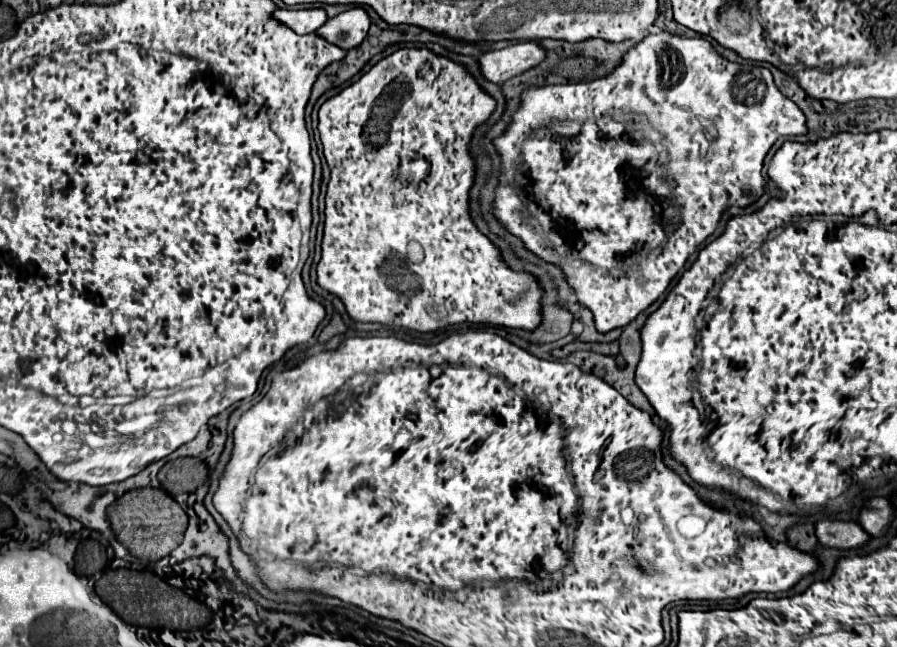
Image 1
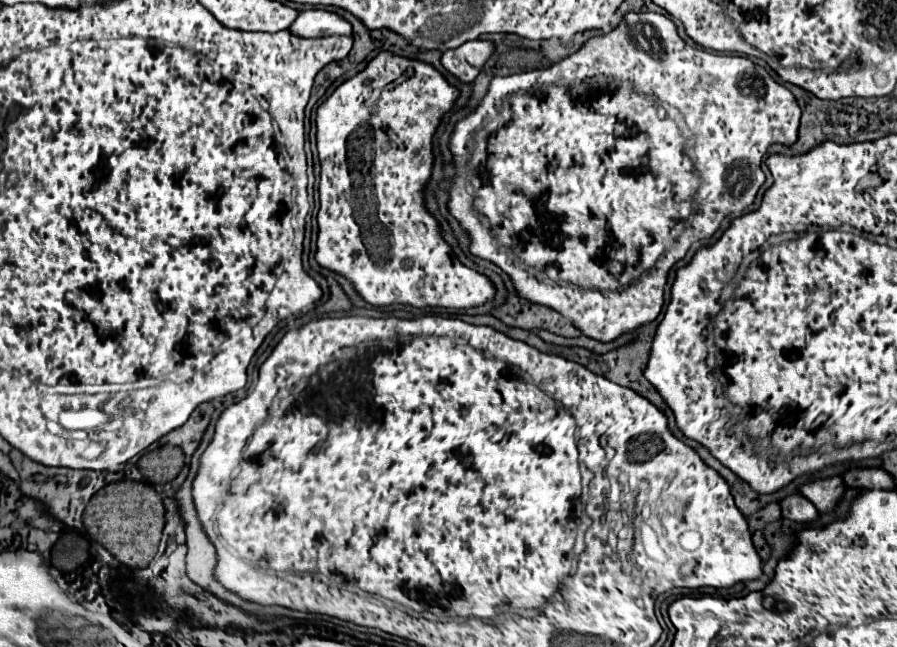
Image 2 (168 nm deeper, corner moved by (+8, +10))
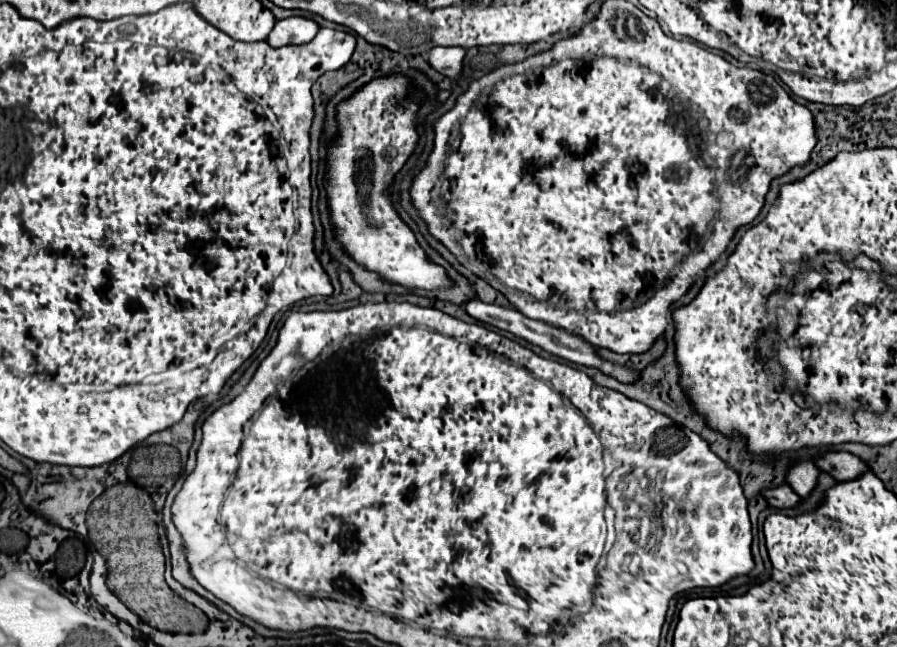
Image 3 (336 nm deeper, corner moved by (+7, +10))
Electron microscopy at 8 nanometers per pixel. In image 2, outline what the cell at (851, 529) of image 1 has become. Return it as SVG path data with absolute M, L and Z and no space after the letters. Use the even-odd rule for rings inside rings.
M800 494L782 498L780 508L782 508L782 516L794 522L812 522L818 518L818 510L814 508L814 504Z

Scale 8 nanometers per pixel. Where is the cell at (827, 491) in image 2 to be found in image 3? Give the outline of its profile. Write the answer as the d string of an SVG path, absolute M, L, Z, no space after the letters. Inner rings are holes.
M799 462L789 468L787 484L801 496L809 496L809 492L817 484L817 466L813 462Z

